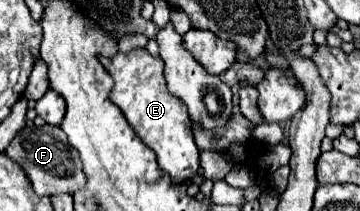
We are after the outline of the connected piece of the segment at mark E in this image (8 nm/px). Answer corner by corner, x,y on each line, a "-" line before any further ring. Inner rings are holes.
132,49
128,53
116,53
110,59
100,55
100,63
106,67
106,71
112,75
116,83
110,101
120,107
138,139
156,153
158,165
174,179
174,183
180,183
182,179
190,179
192,175
196,175
200,167
200,153
194,143
190,115
184,103
180,103
176,97
168,93
162,75
164,61
160,57
152,57
146,49

